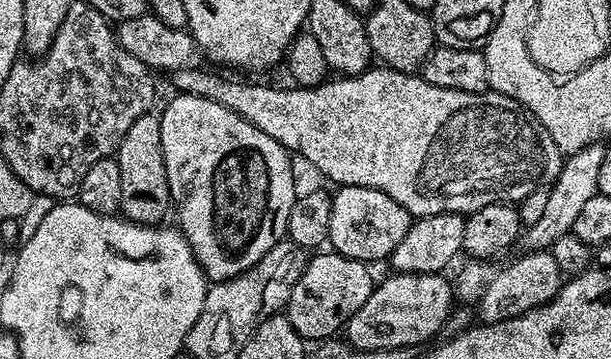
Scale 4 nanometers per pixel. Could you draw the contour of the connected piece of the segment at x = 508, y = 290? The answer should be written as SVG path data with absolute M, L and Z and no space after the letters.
M549 249L525 251L521 253L518 259L511 260L506 267L499 268L494 275L485 267L488 266L484 262L469 261L469 264L458 273L457 279L455 278L455 291L460 298L462 295L465 299L473 299L482 290L481 296L477 299L477 311L481 314L481 317L479 317L481 323L498 323L499 321L507 321L511 317L519 317L536 307L543 306L544 303L549 303L561 292L563 276L559 265L555 265L552 250Z

